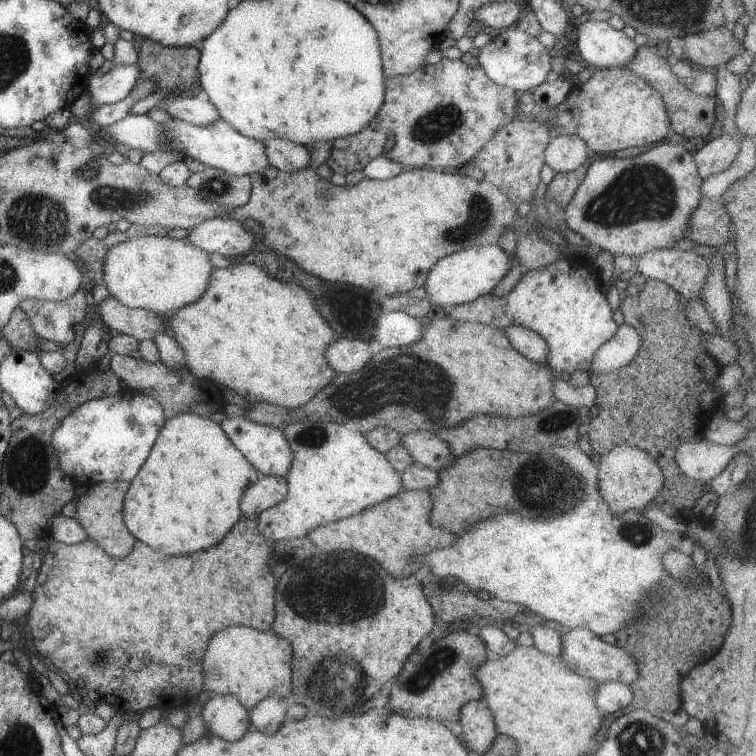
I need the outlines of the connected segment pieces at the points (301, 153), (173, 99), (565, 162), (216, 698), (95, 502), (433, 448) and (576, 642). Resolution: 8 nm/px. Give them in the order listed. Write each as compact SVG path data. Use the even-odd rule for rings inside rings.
M285 139L263 141L269 165L277 170L294 173L311 166L310 156L305 146Z
M171 93L161 100L161 108L173 119L198 127L208 126L220 118L208 98L203 100L199 97L181 97Z
M577 135L552 138L544 150L544 164L556 173L568 173L588 162L591 150Z
M216 693L202 706L200 715L205 734L226 741L236 741L252 728L248 710L229 693Z
M103 481L86 487L85 493L78 499L75 520L109 556L123 558L129 554L133 546L133 536L129 534L123 520L123 499L130 483L125 481Z
M415 431L400 435L401 445L408 450L415 463L437 472L451 465L457 457L452 455L448 444L435 433Z
M575 627L569 632L565 632L561 638L561 658L575 671L575 674L587 677L597 684L613 681L627 686L630 686L640 674L639 666L637 666L638 662L636 663L631 658L630 653L619 650L615 644L603 642L590 630Z

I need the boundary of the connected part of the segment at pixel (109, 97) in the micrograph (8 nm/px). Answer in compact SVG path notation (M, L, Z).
M115 65L102 76L90 75L88 81L91 106L100 107L123 100L136 85L138 66Z

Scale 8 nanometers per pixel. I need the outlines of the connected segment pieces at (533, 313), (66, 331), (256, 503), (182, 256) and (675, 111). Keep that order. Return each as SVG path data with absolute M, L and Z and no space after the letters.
M561 256L545 266L527 270L507 294L496 297L487 293L470 303L450 307L446 314L454 321L489 324L498 329L517 325L532 330L545 340L548 346L545 365L555 376L560 372L587 371L594 352L618 327L611 317L605 294L599 289L598 275L590 269L590 264L573 266Z
M82 288L60 301L23 299L18 307L26 314L37 338L67 345L75 338L74 327L83 320L89 303L87 289Z
M262 475L253 484L247 485L239 501L244 518L255 518L260 512L274 507L285 498L286 480L275 475Z
M139 235L121 241L107 251L100 282L107 287L109 296L116 298L126 307L148 310L167 317L178 308L195 302L206 292L213 268L207 255L204 250L193 246L185 239L174 239L167 235L164 237Z
M639 46L634 58L624 68L643 78L651 88L654 88L661 95L664 109L670 122L668 127L671 130L674 130L679 136L683 134L683 138L709 139L711 126L713 126L715 120L713 96L695 96L688 89L686 82L678 79L677 76L673 76L673 72L669 70L667 62L657 54L657 50L658 48L655 47Z

